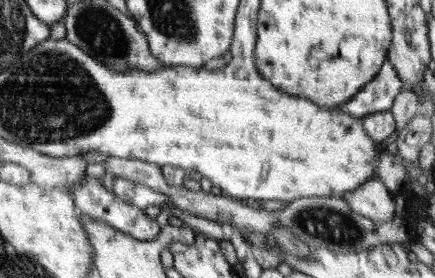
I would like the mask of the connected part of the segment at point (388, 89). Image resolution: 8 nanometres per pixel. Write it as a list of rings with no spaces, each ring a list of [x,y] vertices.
[[[383,62],[380,66],[380,73],[374,81],[368,83],[358,96],[348,104],[342,105],[340,109],[357,118],[364,118],[367,115],[390,109],[396,95],[404,89],[392,64]]]

